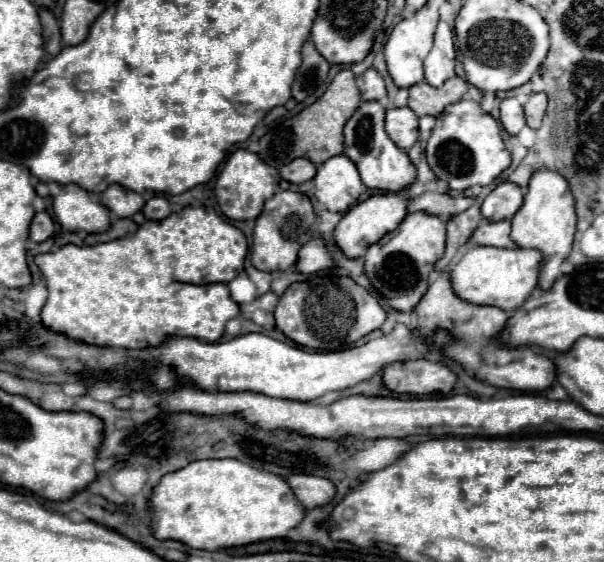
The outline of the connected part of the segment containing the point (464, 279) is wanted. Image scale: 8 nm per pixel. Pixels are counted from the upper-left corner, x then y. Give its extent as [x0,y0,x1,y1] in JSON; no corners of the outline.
[452,246,542,312]

